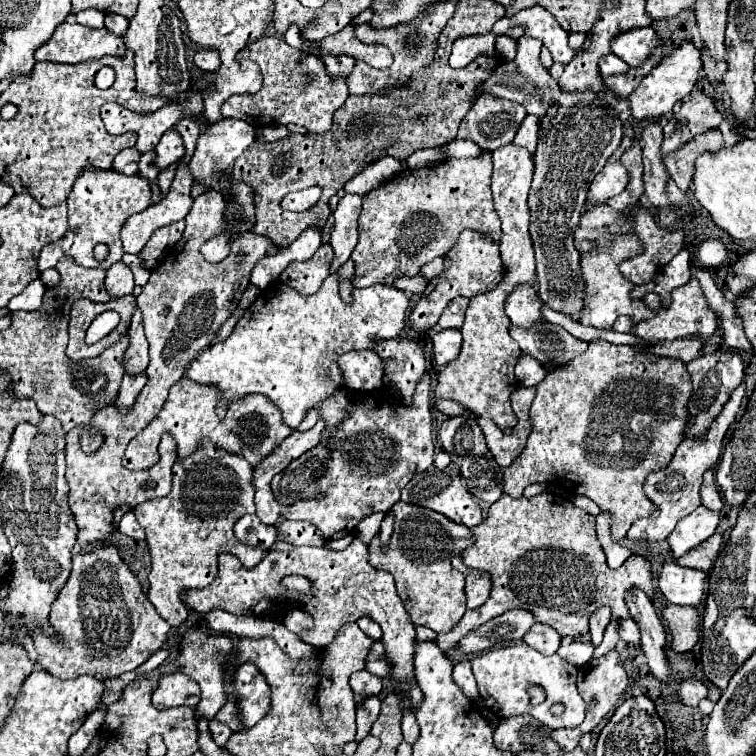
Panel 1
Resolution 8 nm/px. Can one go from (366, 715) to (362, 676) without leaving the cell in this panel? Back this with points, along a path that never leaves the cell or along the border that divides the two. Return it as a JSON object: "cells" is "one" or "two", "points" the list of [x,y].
{"cells":"two","points":[[356,706],[362,704],[362,702],[365,701],[365,699],[368,699],[369,697],[378,696]]}

